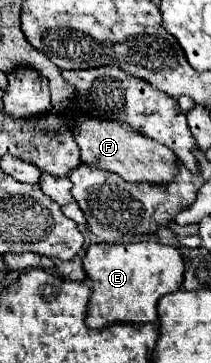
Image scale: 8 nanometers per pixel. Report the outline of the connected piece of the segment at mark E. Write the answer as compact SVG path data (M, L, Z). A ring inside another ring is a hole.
M152 240L130 244L92 244L84 256L84 270L92 280L88 304L90 328L108 324L152 324L158 320L158 300L182 288L184 258L176 246Z

